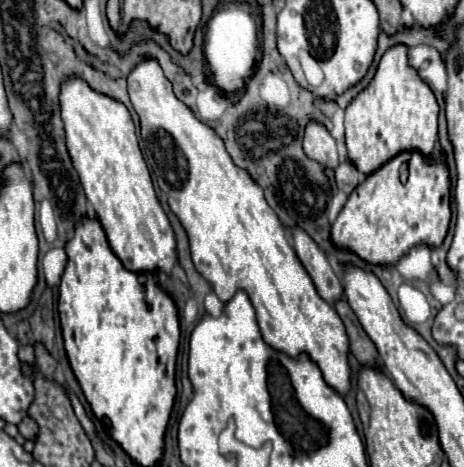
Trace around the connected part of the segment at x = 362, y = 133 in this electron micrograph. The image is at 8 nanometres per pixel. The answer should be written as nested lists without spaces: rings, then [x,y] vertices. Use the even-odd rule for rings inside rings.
[[[396,44],[384,52],[370,84],[346,106],[344,124],[348,160],[364,174],[372,174],[402,150],[432,154],[438,140],[438,102],[430,86],[410,66],[404,44]]]

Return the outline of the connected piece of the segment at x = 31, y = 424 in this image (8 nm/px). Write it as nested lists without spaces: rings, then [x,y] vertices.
[[[26,416],[26,418],[18,424],[18,430],[20,430],[20,434],[22,434],[26,440],[34,440],[34,438],[36,438],[36,432],[38,432],[38,426],[36,426],[36,422],[34,422],[30,416]]]

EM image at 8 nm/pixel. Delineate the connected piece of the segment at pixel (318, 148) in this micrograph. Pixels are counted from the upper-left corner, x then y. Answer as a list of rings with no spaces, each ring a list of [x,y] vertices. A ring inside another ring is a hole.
[[[316,120],[308,122],[304,128],[304,152],[326,168],[336,168],[340,162],[336,140],[330,136],[326,126]]]

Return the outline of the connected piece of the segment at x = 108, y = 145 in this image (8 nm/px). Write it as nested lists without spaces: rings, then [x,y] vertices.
[[[72,74],[60,86],[60,112],[72,166],[80,176],[86,198],[94,206],[114,254],[128,270],[170,274],[176,264],[176,238],[156,198],[128,108],[92,90],[84,78]]]

